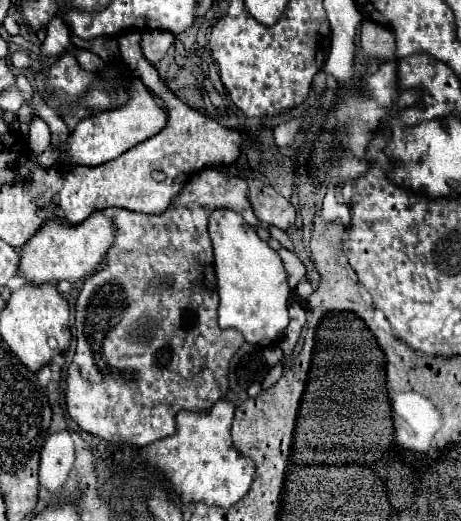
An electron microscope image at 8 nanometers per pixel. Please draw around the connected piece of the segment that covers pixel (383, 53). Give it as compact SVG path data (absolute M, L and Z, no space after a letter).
M365 19L361 23L361 35L359 35L361 51L369 59L379 61L395 61L395 35L389 31L389 27L383 27L381 23L375 23L371 19Z

